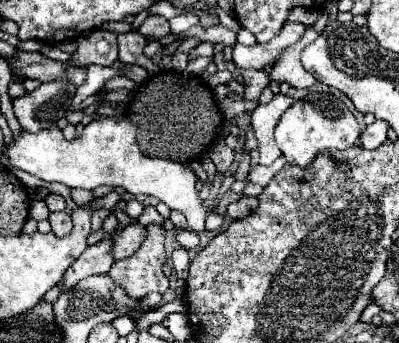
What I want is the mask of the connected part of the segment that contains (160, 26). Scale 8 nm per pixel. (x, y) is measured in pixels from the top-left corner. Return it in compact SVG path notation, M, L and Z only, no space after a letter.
M148 16L142 26L138 28L140 34L144 36L154 36L154 38L166 38L170 34L170 26L168 20L162 16Z

